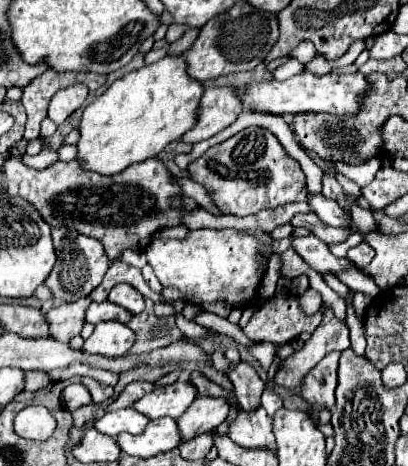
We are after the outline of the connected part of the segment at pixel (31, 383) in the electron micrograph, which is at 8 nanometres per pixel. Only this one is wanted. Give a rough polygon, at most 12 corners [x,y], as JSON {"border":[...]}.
{"border":[[25,371],[25,389],[27,391],[43,389],[47,377],[41,371]]}

